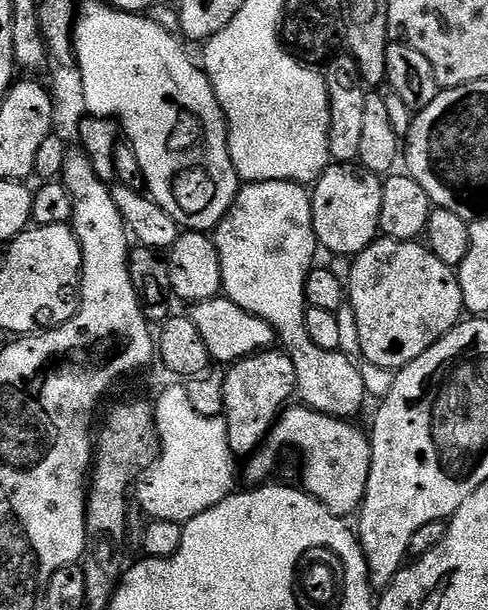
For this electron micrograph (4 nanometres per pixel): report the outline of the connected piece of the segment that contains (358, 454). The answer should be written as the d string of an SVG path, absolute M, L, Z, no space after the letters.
M303 403L285 408L268 433L267 444L276 449L297 449L304 456L304 482L303 488L316 501L321 501L331 513L347 518L348 513L355 514L366 495L366 483L370 479L370 463L372 462L372 442L369 434L364 433L351 420L342 417L331 417L308 408Z

